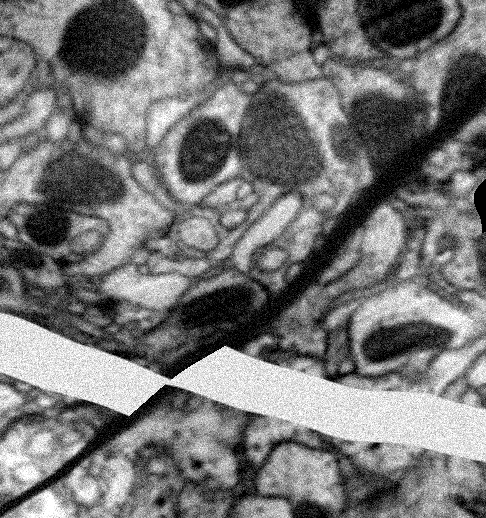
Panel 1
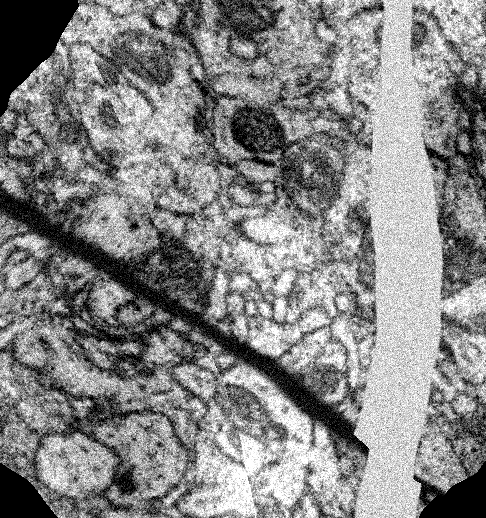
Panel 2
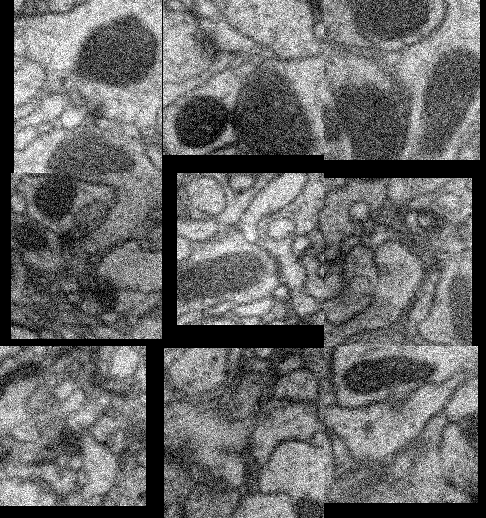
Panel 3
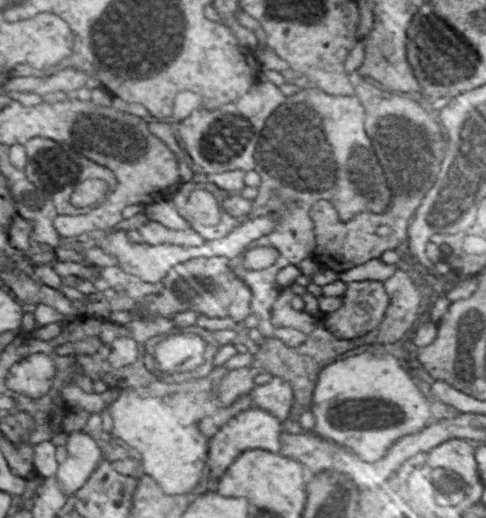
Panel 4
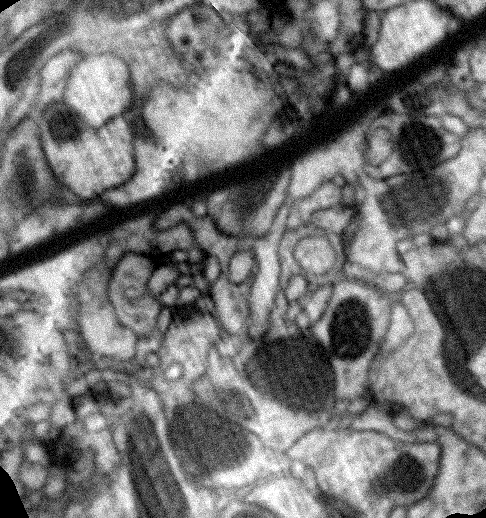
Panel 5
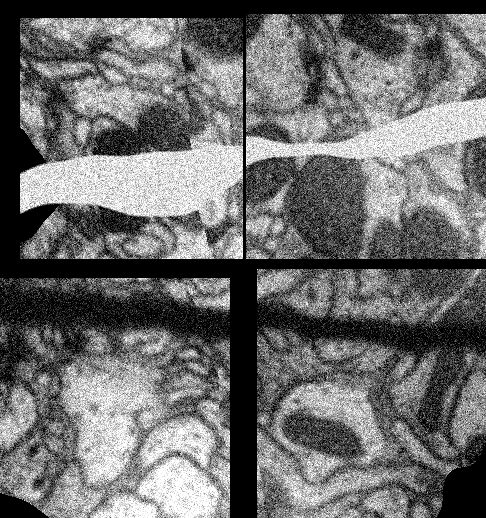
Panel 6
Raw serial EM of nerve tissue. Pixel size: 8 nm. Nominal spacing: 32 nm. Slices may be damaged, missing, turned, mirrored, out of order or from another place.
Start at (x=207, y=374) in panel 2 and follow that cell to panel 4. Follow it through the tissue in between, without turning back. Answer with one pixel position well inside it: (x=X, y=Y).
(x=277, y=398)

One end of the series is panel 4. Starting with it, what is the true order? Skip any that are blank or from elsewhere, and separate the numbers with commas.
4, 6, 5, 1, 3, 2

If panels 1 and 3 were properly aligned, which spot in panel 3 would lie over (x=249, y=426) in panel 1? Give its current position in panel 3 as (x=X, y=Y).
(x=256, y=429)

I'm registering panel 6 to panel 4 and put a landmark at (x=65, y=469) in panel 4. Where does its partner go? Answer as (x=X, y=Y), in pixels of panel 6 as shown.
(x=0, y=425)

